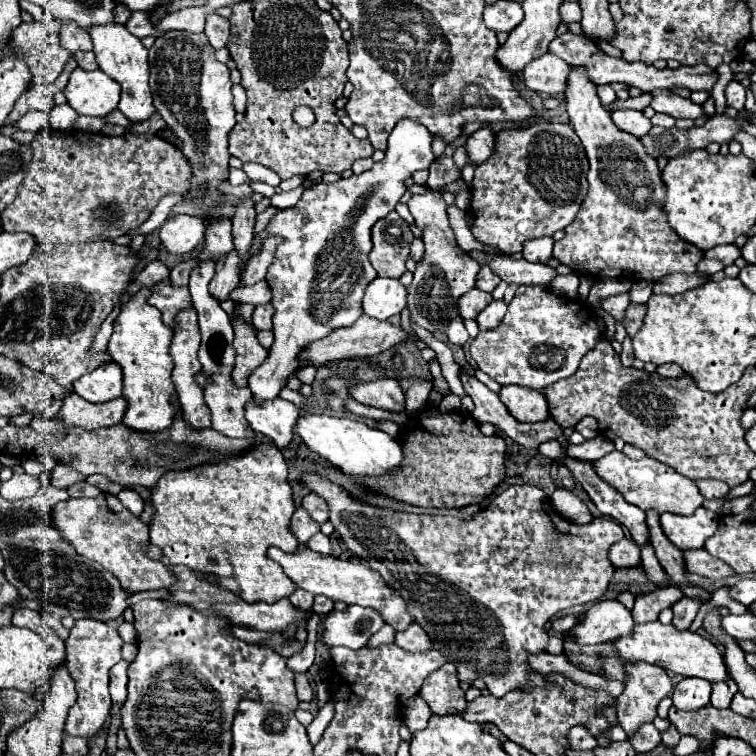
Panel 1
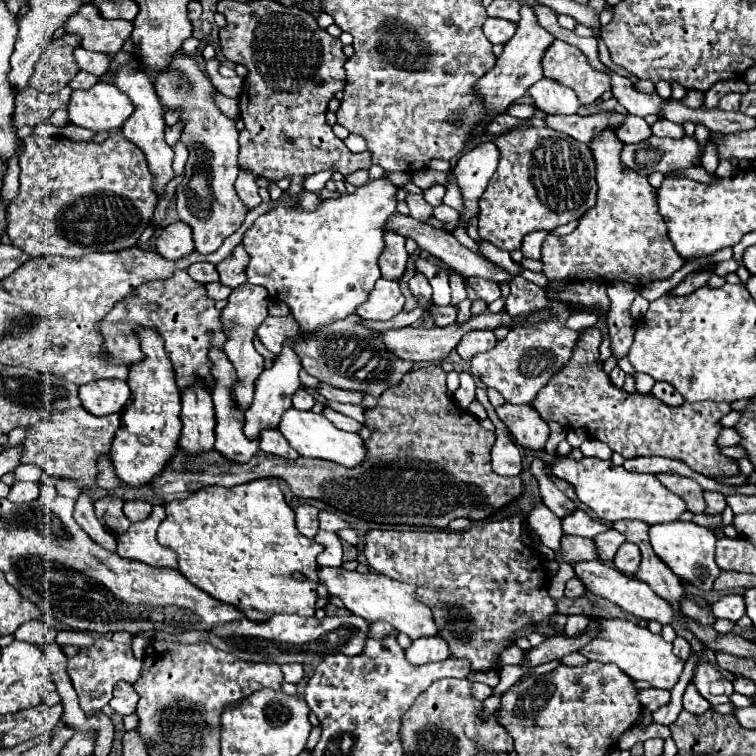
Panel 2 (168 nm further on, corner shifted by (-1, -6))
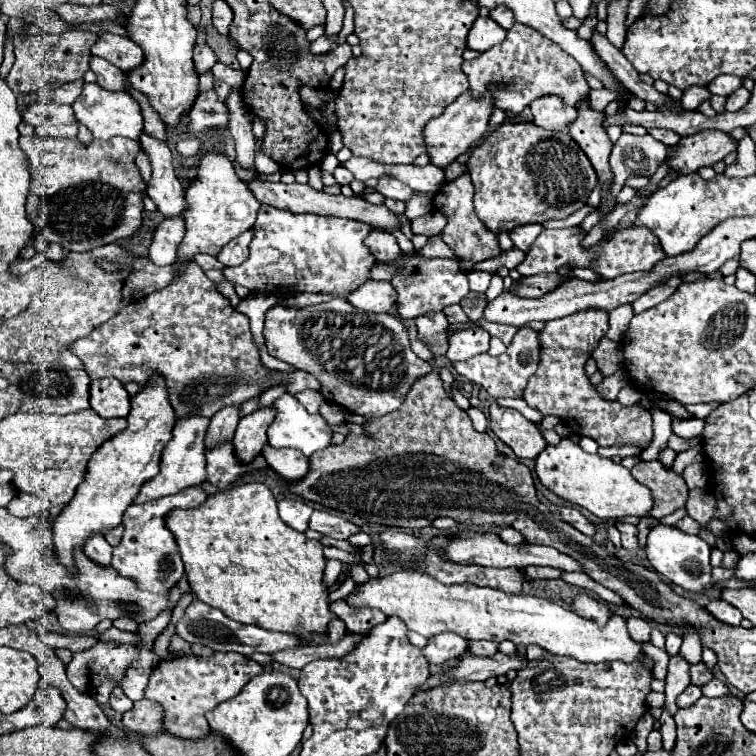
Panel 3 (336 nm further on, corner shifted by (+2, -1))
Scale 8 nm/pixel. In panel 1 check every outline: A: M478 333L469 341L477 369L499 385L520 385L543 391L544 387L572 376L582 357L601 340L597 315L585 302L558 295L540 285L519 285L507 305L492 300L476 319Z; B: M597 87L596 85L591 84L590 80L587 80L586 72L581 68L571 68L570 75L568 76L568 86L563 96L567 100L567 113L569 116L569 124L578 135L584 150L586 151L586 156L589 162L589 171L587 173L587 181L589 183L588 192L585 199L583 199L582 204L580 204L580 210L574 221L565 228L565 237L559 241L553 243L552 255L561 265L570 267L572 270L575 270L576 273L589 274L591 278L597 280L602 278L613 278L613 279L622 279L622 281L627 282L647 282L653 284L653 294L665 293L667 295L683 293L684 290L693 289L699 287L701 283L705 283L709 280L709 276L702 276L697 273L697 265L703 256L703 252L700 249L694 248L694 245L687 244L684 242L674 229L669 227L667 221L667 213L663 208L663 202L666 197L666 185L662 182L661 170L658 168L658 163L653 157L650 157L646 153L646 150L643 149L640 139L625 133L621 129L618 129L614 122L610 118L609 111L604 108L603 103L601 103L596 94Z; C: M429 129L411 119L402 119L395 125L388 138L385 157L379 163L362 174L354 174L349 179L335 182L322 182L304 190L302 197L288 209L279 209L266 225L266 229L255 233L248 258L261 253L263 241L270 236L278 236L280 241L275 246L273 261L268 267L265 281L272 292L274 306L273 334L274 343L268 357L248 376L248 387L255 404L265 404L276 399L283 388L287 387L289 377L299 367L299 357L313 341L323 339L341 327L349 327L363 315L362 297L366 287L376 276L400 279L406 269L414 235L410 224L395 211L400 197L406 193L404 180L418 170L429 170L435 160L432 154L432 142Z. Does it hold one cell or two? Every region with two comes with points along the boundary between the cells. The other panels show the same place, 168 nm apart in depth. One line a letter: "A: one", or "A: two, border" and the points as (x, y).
A: two, border (507, 305), (505, 313), (497, 325), (487, 331), (480, 332)
B: two, border (696, 272), (666, 274), (653, 284)
C: two, border (394, 210), (379, 219), (371, 229), (372, 245), (368, 253), (368, 260), (377, 275)

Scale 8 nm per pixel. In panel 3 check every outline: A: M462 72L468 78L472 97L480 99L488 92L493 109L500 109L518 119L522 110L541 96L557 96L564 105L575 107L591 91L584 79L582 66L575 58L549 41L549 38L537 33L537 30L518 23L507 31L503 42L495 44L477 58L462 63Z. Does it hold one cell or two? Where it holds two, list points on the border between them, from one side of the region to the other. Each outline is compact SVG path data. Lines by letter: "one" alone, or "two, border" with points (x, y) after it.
A: one

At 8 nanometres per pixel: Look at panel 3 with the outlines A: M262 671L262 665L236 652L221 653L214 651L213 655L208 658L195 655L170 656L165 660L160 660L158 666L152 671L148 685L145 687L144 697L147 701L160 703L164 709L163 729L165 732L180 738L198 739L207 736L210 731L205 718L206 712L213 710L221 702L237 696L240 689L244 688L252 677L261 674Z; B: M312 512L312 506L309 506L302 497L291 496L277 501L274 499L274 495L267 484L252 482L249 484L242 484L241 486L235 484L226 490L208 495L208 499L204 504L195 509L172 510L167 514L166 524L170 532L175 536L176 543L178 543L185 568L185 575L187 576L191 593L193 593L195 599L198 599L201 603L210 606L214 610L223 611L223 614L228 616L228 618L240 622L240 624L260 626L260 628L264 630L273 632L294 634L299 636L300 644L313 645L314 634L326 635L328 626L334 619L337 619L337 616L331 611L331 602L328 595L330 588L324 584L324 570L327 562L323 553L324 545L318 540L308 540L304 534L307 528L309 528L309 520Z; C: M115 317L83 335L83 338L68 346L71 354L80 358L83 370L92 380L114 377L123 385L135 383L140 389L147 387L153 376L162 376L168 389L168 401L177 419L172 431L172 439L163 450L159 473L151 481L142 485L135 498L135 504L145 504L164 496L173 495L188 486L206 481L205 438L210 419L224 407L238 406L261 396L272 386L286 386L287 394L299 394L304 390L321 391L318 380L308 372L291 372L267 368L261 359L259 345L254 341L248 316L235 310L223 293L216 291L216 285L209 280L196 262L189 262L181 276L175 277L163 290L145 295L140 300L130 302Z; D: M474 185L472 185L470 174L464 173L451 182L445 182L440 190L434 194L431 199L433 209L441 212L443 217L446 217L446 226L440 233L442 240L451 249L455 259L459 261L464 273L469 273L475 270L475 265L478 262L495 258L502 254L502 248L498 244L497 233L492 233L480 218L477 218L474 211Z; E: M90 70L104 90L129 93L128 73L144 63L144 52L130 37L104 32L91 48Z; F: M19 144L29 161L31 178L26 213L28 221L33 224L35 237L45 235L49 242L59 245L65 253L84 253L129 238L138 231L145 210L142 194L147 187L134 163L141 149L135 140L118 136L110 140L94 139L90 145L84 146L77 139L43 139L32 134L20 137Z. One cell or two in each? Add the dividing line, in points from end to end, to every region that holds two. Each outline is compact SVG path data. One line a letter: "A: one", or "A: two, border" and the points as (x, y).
A: one
B: two, border (277, 501), (276, 507), (279, 517), (288, 525), (303, 533)
C: two, border (177, 419), (192, 414), (198, 414), (209, 419)
D: one
E: two, border (93, 55), (107, 59), (127, 74)
F: one

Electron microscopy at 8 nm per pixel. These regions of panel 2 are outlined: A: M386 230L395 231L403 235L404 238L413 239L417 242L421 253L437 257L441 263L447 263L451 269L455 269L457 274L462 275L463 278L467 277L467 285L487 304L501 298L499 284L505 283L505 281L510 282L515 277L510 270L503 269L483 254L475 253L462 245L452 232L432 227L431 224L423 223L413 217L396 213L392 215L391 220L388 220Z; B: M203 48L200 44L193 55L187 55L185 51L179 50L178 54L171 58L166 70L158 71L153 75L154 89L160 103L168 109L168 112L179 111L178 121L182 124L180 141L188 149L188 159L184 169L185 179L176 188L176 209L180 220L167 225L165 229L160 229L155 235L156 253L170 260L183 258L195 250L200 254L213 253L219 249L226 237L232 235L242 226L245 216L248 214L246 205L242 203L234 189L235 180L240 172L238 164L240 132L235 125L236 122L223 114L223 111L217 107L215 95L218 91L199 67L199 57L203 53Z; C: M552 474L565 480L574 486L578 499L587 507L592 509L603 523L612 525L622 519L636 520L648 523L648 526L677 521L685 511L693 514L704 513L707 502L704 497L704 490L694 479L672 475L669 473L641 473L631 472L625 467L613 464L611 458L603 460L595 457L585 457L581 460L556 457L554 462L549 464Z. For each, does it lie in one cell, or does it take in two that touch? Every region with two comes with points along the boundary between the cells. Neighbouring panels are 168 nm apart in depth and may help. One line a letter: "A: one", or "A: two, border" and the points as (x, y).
A: two, border (468, 278), (470, 276), (479, 276), (494, 280), (498, 284)
B: two, border (179, 220), (182, 220), (191, 229), (195, 249)
C: two, border (657, 474), (658, 480), (668, 490), (672, 490), (677, 494), (683, 500), (688, 510)

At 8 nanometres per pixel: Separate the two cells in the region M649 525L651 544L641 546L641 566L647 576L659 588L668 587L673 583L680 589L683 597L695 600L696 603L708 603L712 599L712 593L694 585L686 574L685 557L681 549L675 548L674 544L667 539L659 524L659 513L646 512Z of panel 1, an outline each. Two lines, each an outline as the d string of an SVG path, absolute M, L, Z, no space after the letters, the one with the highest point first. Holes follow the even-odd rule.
M649 511L646 512L647 522L649 525L650 541L658 562L664 568L664 572L668 574L671 582L680 589L683 597L689 600L695 600L696 603L708 603L712 599L712 593L694 585L686 574L685 557L681 549L675 548L674 544L667 539L659 524L659 513Z
M652 544L641 546L641 566L644 568L647 580L652 581L659 588L671 585L671 579L658 562Z

